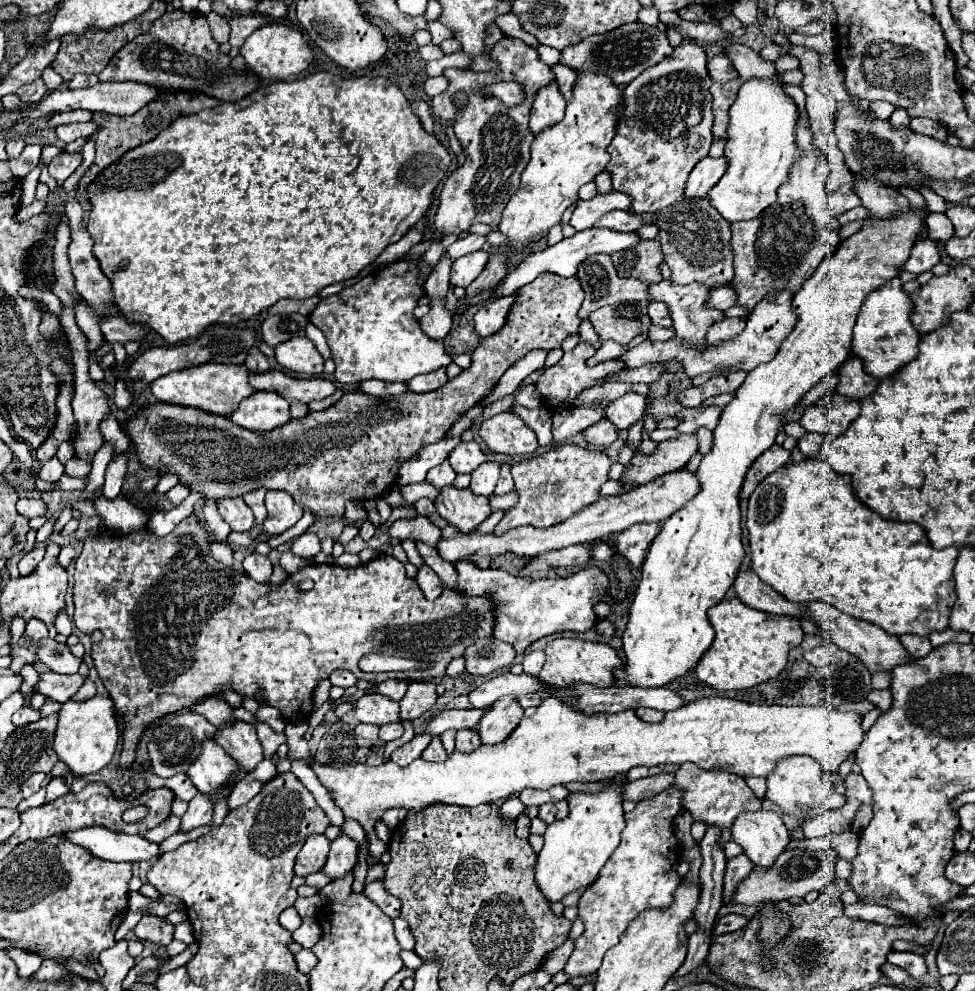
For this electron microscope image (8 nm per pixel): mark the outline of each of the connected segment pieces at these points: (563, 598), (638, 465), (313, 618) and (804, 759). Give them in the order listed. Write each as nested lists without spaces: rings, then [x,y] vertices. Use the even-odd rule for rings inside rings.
[[[468,560],[456,564],[458,588],[466,596],[488,596],[494,612],[494,636],[512,644],[516,654],[522,654],[532,642],[562,630],[586,632],[594,626],[594,604],[608,592],[608,576],[598,568],[584,568],[568,578],[542,578],[530,580],[512,576],[504,570],[480,570]]]
[[[680,436],[660,442],[654,454],[634,454],[630,466],[622,476],[624,488],[618,494],[630,492],[634,486],[652,482],[662,474],[682,470],[696,450],[698,450],[696,436]]]
[[[196,516],[184,518],[164,538],[150,530],[138,530],[126,536],[96,532],[84,540],[84,550],[76,560],[74,572],[74,624],[88,636],[94,630],[102,632],[102,640],[92,644],[92,660],[116,704],[116,714],[124,720],[124,744],[118,770],[132,768],[136,746],[154,720],[190,708],[208,696],[234,690],[240,696],[256,698],[256,694],[262,692],[262,702],[278,708],[286,722],[300,722],[308,720],[312,712],[314,688],[334,670],[350,670],[358,678],[374,682],[388,678],[442,678],[452,658],[462,656],[476,638],[492,634],[492,612],[484,598],[464,598],[460,592],[444,590],[436,602],[428,602],[416,580],[406,578],[402,562],[390,554],[382,554],[358,568],[342,568],[336,564],[304,566],[288,576],[286,582],[274,586],[270,582],[254,582],[246,574],[234,576],[238,570],[210,556],[210,544],[212,536]],[[304,578],[314,580],[310,592],[296,590]],[[370,652],[430,662],[432,666],[426,670],[364,674],[358,662]]]
[[[808,756],[782,758],[776,764],[776,768],[766,776],[766,786],[768,786],[766,798],[776,802],[780,808],[784,808],[784,812],[788,812],[790,816],[796,816],[796,818],[800,818],[806,808],[810,810],[808,818],[816,818],[820,814],[824,814],[826,810],[838,810],[840,806],[844,806],[844,796],[838,794],[832,784],[822,780],[820,764]]]

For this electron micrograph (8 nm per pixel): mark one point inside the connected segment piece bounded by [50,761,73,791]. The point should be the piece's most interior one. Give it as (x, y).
(60, 769)

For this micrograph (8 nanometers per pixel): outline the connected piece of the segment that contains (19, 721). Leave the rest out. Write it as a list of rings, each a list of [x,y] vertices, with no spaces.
[[[20,708],[16,714],[14,714],[14,726],[26,726],[26,724],[30,724],[30,722],[36,722],[36,720],[40,720],[40,714],[38,714],[38,710],[34,710],[34,708]]]

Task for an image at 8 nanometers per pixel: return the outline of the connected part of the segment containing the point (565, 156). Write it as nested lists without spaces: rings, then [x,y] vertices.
[[[578,70],[564,118],[536,134],[530,146],[530,162],[522,172],[520,188],[504,208],[498,228],[512,242],[512,248],[528,250],[530,240],[536,234],[546,236],[548,230],[560,222],[566,208],[578,202],[580,186],[592,182],[606,168],[610,160],[606,148],[616,134],[616,116],[612,110],[620,100],[622,94],[612,78],[592,70]]]

